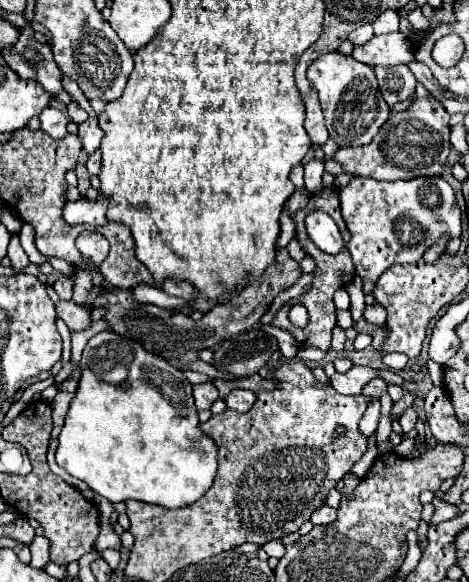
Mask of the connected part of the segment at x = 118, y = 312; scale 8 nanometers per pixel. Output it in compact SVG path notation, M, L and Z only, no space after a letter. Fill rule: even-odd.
M83 231L77 237L77 249L83 255L83 259L91 261L91 265L93 265L93 267L73 267L73 273L69 275L69 281L75 281L77 273L81 273L81 271L89 271L91 277L93 277L93 287L87 295L87 301L81 307L87 309L87 311L103 309L105 311L103 321L109 325L109 329L113 333L135 339L137 343L143 345L145 351L149 351L149 353L153 353L153 355L157 355L157 357L161 357L169 363L181 361L185 355L189 355L189 349L193 349L195 353L199 353L201 349L213 349L215 345L223 343L231 335L239 335L241 331L251 329L253 325L259 323L259 319L263 317L263 313L267 311L271 301L301 277L299 263L289 255L287 247L281 247L281 249L277 249L277 261L265 271L265 275L259 279L259 283L253 283L251 287L247 287L237 299L233 299L233 303L213 305L211 311L205 313L203 319L193 321L185 313L177 313L177 311L163 309L163 307L149 305L149 303L139 303L137 299L133 299L131 289L119 289L119 287L113 287L111 283L105 283L103 275L98 270L100 262L97 262L97 260L104 260L107 257L110 244L99 233Z

